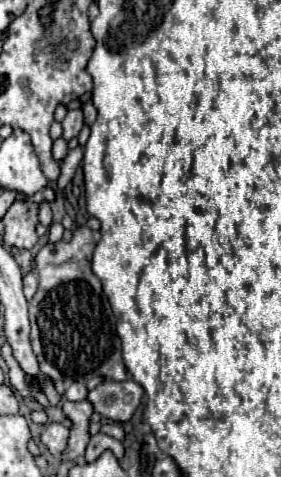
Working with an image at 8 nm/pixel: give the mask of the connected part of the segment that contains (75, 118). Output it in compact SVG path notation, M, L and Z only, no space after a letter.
M69 110L61 124L63 124L63 138L69 142L71 138L79 136L79 132L81 132L81 128L85 124L83 122L83 112L81 110Z

